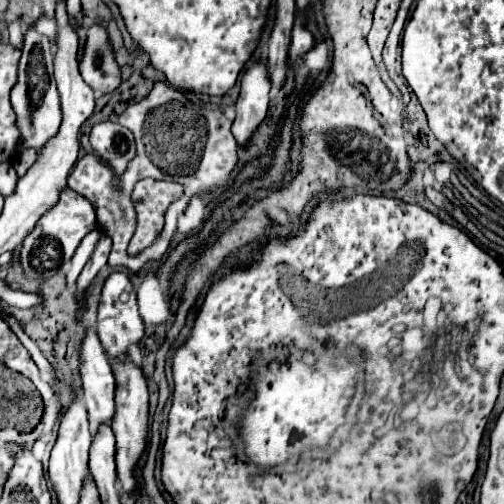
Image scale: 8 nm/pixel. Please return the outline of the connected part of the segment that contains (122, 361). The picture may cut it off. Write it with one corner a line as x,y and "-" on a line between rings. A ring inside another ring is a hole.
129,355
111,359
111,367
115,373
115,415
111,421
113,433
117,437
115,447
115,461
117,461
117,475
121,481
121,487
125,491
135,489
135,465
145,449
145,437
147,437
147,413
149,413
149,393
147,393
147,381
143,377
143,371

